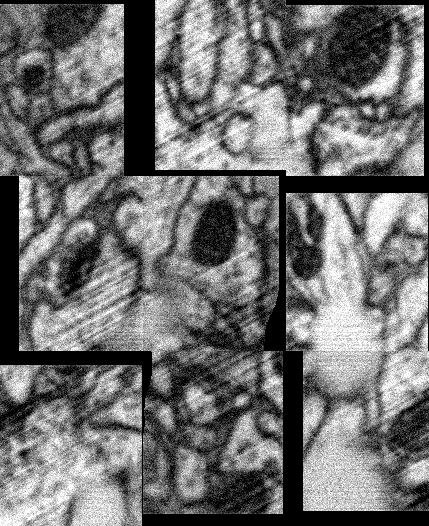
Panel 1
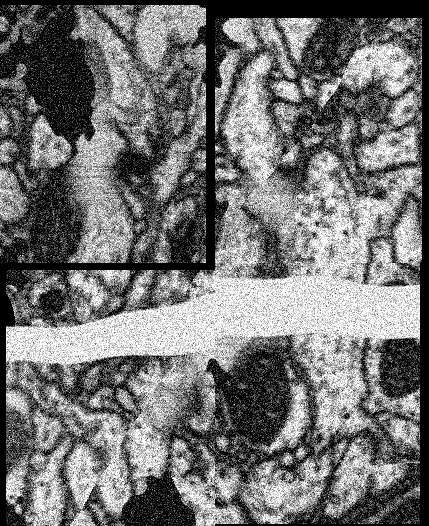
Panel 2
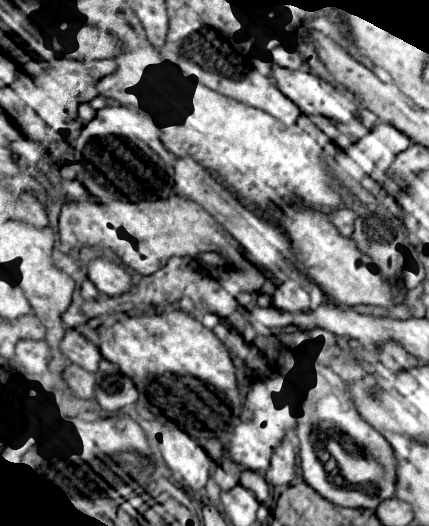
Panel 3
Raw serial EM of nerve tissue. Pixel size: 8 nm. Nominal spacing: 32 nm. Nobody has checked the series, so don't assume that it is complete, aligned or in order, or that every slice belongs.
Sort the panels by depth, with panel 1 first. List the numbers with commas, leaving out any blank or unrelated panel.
1, 2, 3

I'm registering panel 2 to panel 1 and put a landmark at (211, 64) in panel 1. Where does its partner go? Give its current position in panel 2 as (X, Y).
(124, 468)

